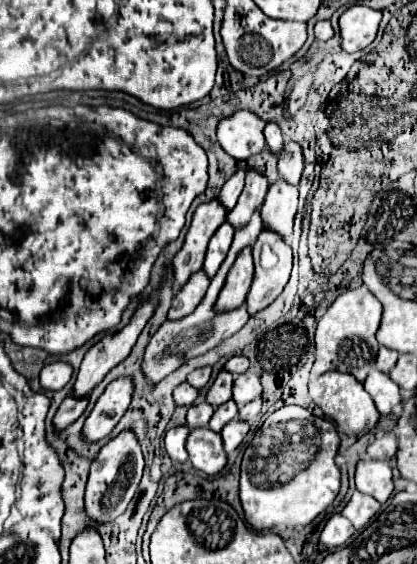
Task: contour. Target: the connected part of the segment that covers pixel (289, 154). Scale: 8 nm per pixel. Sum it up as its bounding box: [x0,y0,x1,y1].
[279,142,303,186]

